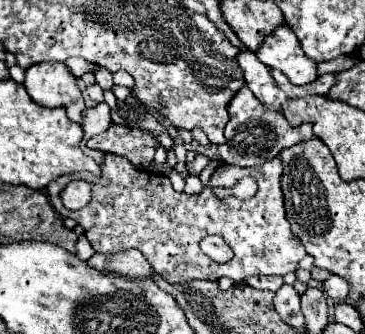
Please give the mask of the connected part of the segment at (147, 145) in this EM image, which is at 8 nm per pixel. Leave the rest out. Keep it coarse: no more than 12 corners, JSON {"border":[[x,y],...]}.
{"border":[[112,124],[86,144],[150,170],[158,140]]}

